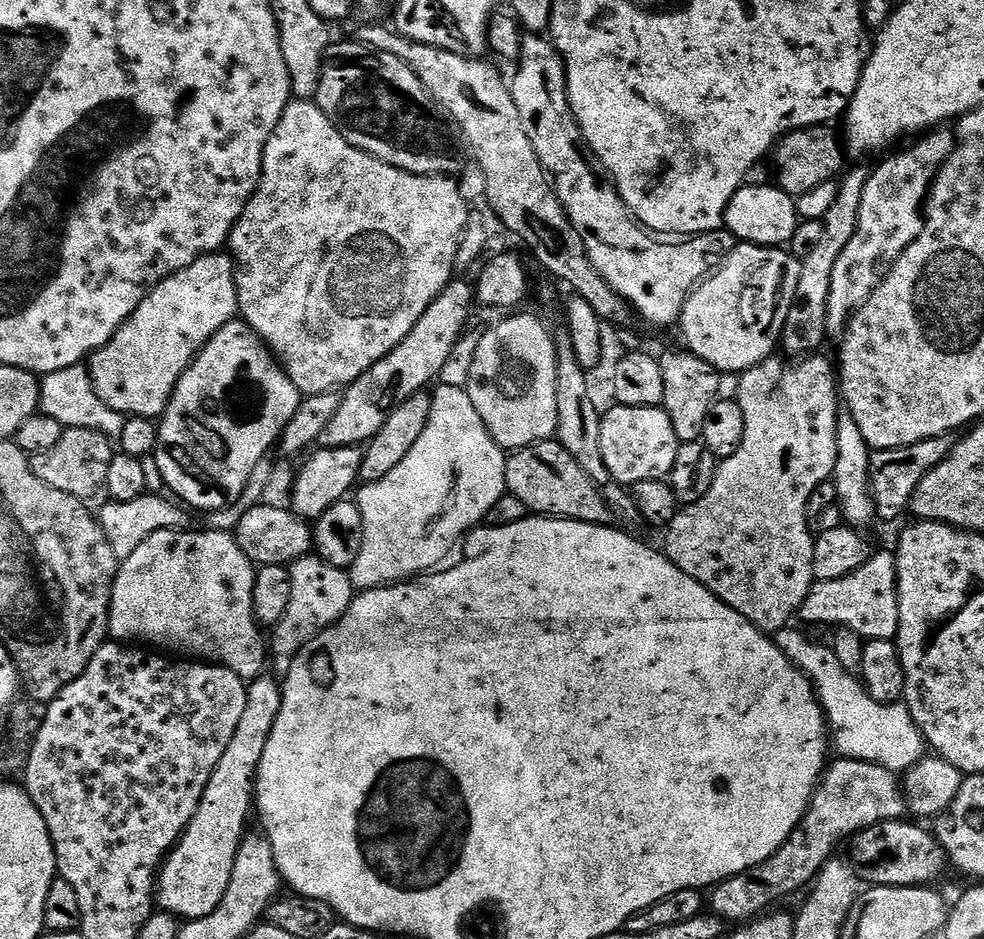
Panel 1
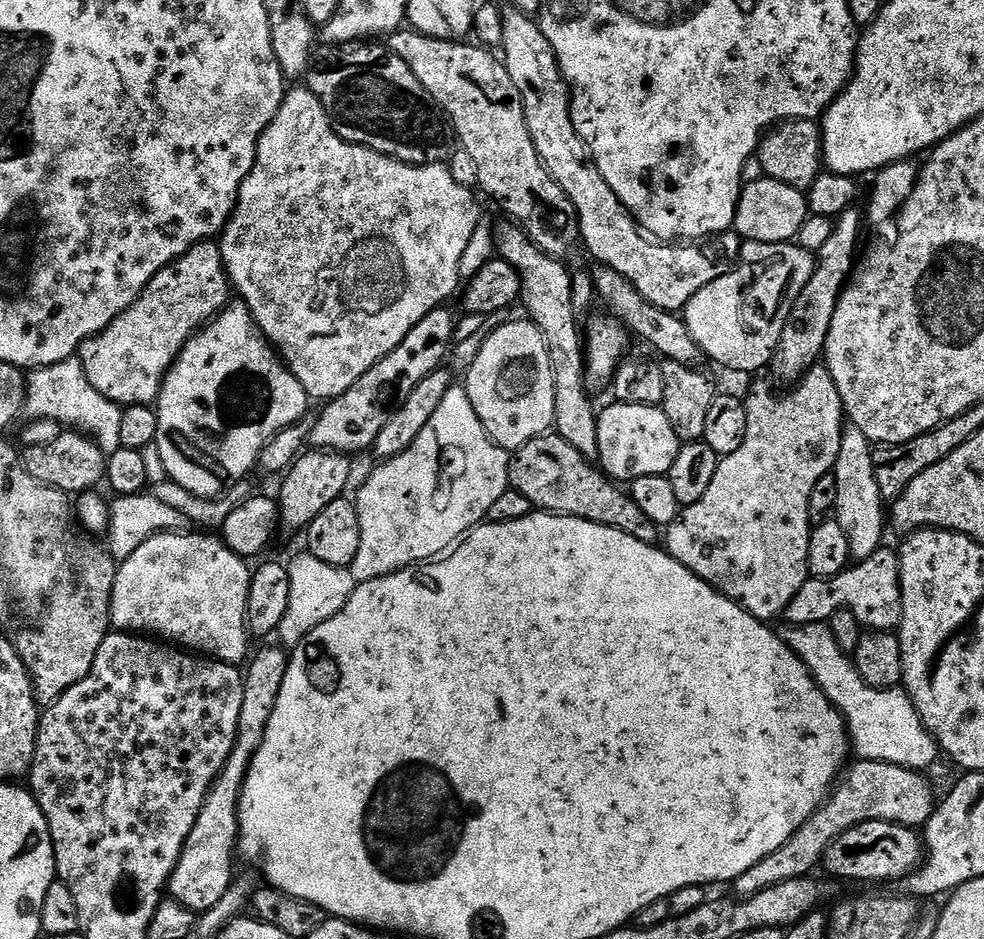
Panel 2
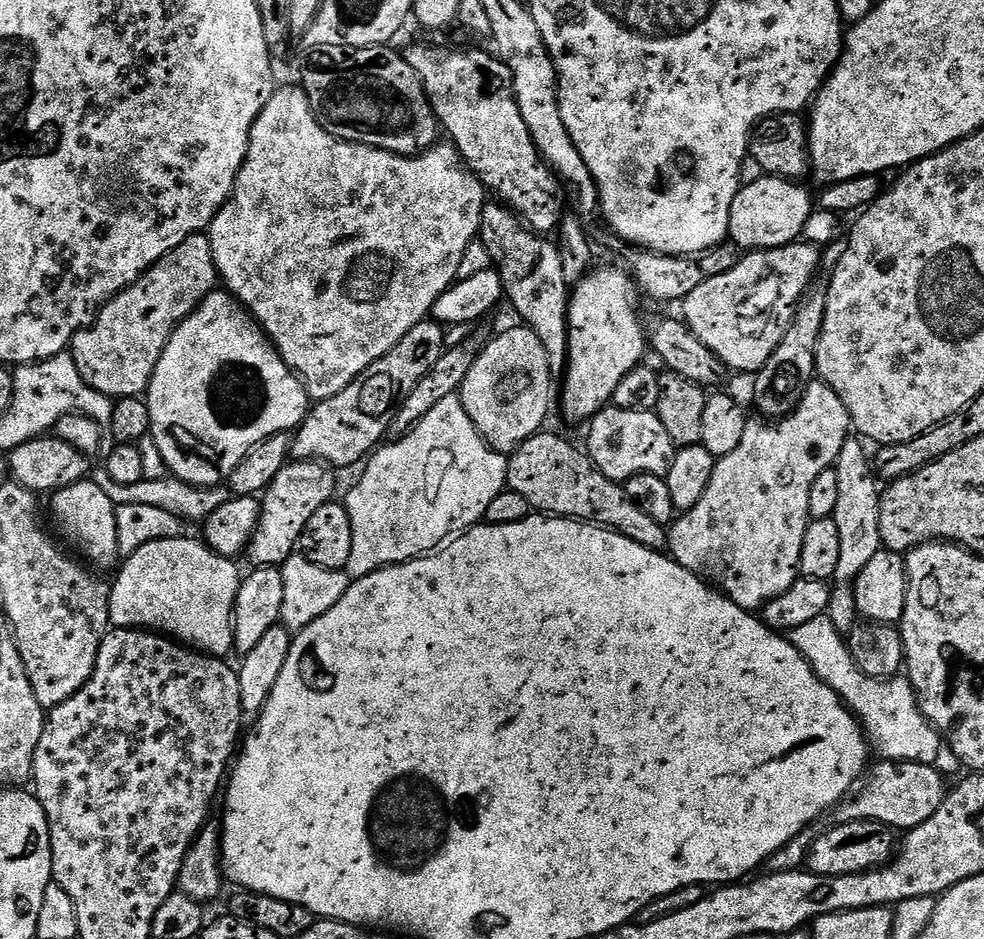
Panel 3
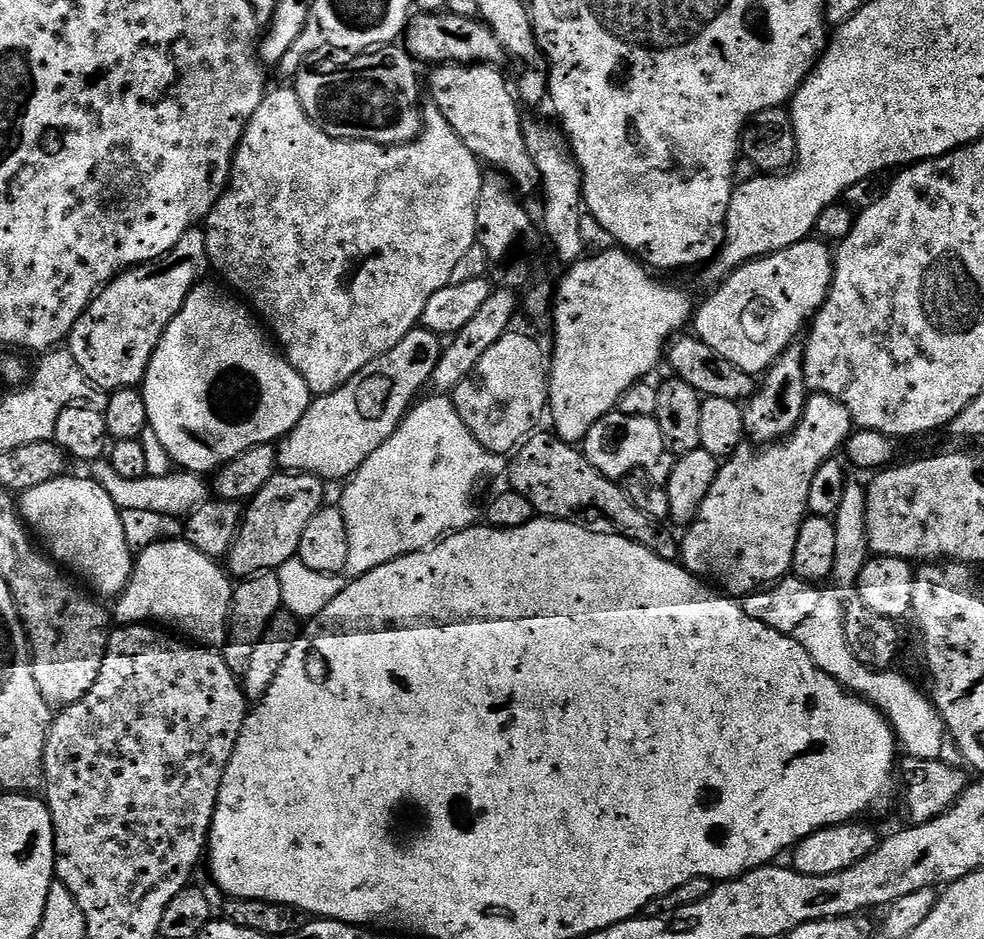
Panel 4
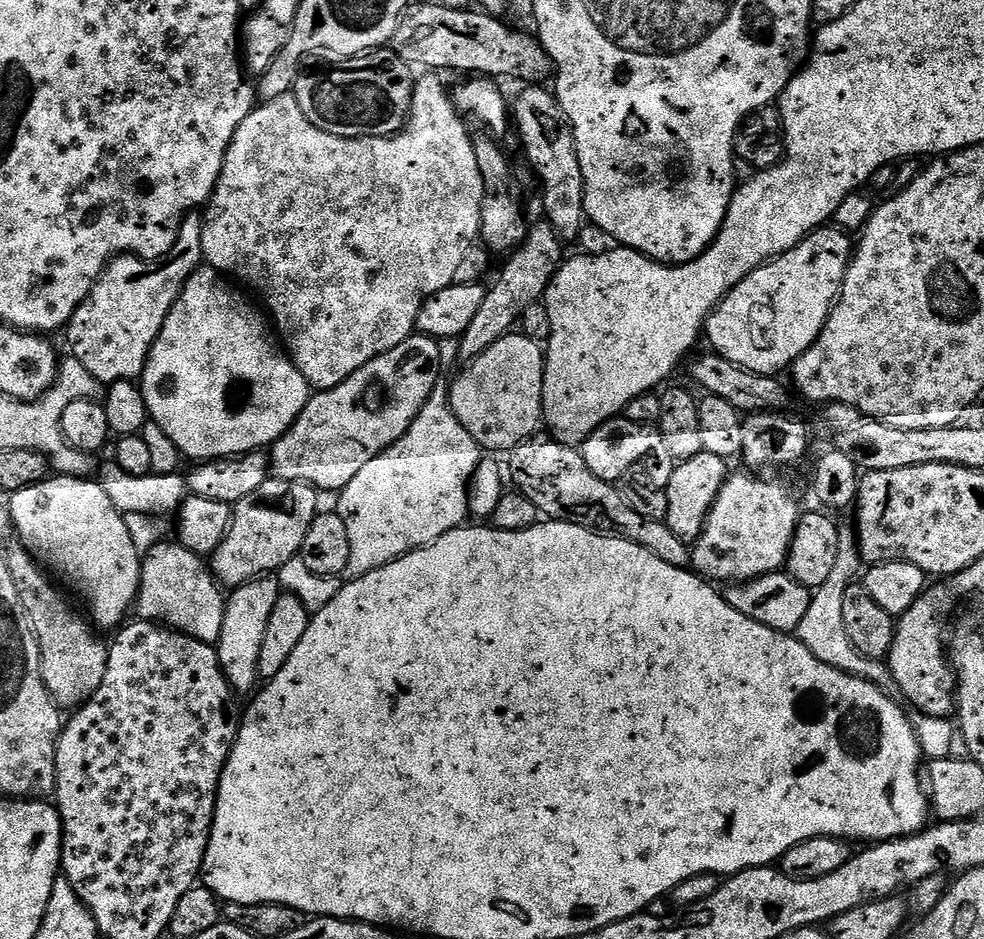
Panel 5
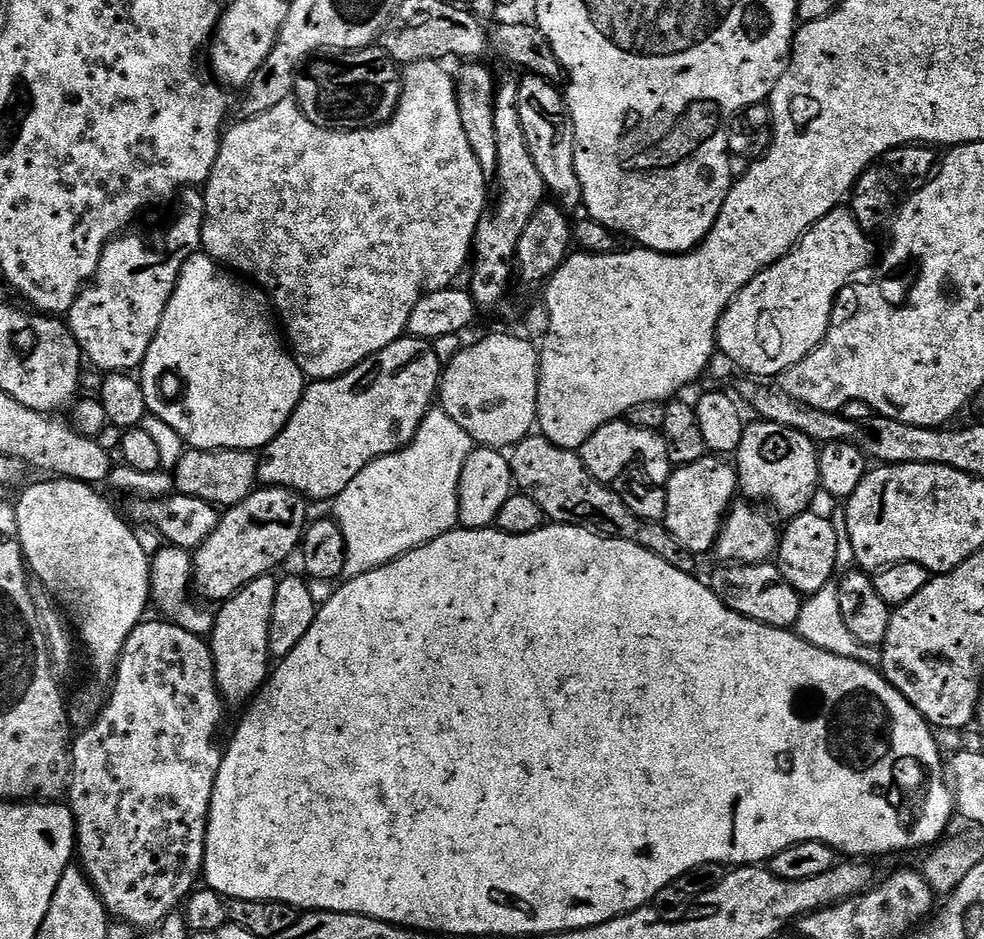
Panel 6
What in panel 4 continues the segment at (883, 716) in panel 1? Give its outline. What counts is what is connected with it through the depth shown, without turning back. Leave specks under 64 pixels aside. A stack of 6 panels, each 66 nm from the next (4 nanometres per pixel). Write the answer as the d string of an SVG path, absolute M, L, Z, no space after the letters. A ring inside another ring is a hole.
M821 591L818 606L811 612L810 618L806 618L802 626L798 626L794 634L798 646L802 646L802 650L810 654L818 670L830 674L830 678L834 678L847 692L852 692L874 705L888 719L888 725L895 732L899 747L903 751L905 748L911 759L941 759L945 755L943 752L946 729L935 703L925 693L924 697L919 686L911 684L902 673L896 672L897 670L879 672L858 662L854 650L850 650L850 642L846 642L845 601L840 601L839 591L831 591Z

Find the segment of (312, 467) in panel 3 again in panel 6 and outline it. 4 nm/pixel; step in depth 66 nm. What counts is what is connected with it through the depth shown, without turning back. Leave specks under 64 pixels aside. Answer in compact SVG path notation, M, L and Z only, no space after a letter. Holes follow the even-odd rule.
M260 486L245 500L227 509L221 515L214 534L210 534L210 538L206 538L206 542L202 542L202 546L198 546L191 553L192 588L195 593L205 596L202 597L205 601L223 602L230 599L238 590L242 590L242 586L254 582L254 578L275 573L275 568L279 564L280 567L287 565L288 559L299 549L303 541L304 529L310 520L307 506L309 507L305 497L294 490Z

